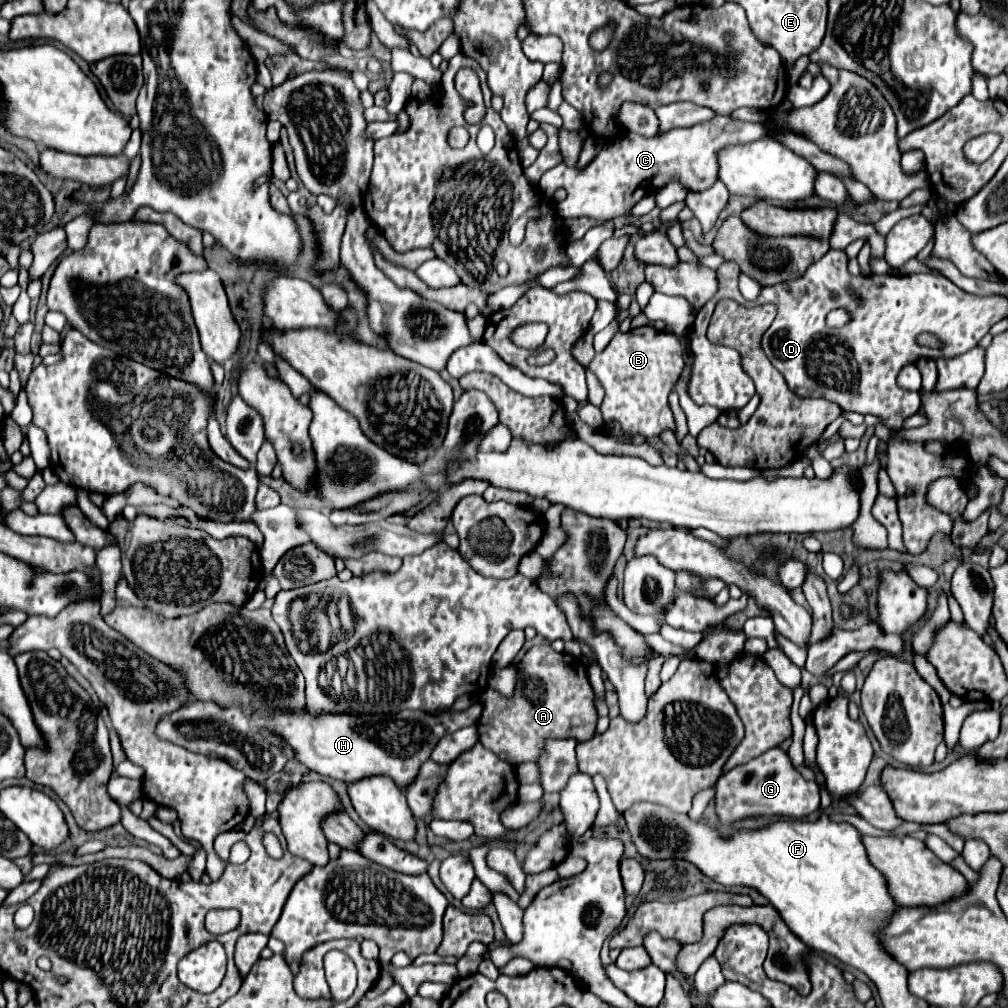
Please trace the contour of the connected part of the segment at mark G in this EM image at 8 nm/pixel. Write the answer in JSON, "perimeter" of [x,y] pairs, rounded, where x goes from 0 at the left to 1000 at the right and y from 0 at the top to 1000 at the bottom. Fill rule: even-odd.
{"perimeter":[[[760,744],[742,758],[730,760],[710,776],[710,806],[716,815],[724,817],[742,810],[784,810],[796,812],[813,802],[813,782],[798,774],[784,758],[778,744]]]}

